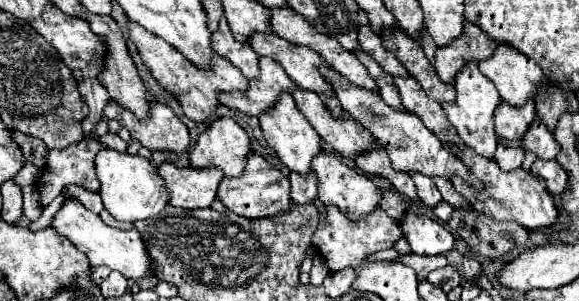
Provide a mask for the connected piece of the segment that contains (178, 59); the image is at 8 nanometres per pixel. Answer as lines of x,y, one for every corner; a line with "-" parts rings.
128,19
128,33
130,33
130,39
134,41
134,45
138,47
138,53
142,57
144,65
150,69
152,77
160,83
162,89
166,89
170,95
174,95
178,99
184,115
190,117
192,121
202,123
214,115
214,111
218,107
218,93
220,91
234,91
234,89
244,91
244,89
248,89
248,85
246,85
248,79
242,75
242,71
236,69
230,61
226,61
218,53
214,53
210,69
200,69
200,67
192,65
182,53
178,53
170,43
162,41
154,33
142,29
136,21

